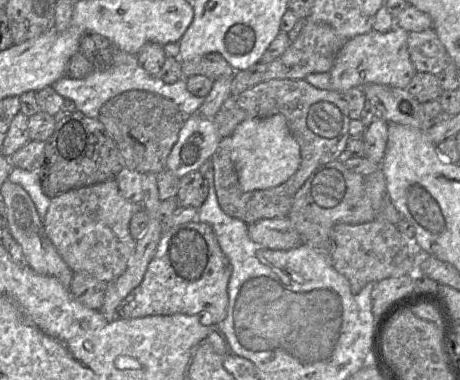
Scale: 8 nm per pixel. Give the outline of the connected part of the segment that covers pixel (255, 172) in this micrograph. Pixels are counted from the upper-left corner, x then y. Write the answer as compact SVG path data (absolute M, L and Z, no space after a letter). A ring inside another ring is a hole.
M283 115L245 120L236 127L230 139L231 158L239 185L245 192L277 187L293 176L300 166L300 147Z

